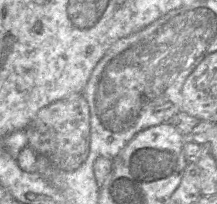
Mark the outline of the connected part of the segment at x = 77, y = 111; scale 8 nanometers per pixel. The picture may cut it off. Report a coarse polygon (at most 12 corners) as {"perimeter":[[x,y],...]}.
{"perimeter":[[82,93],[41,108],[28,145],[71,172],[90,152]]}

